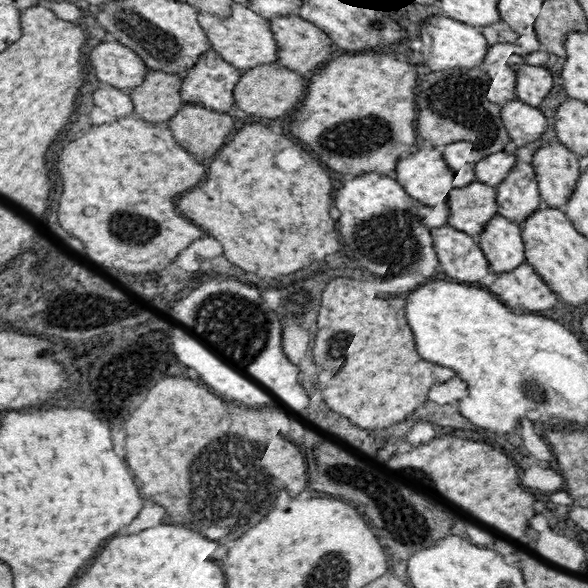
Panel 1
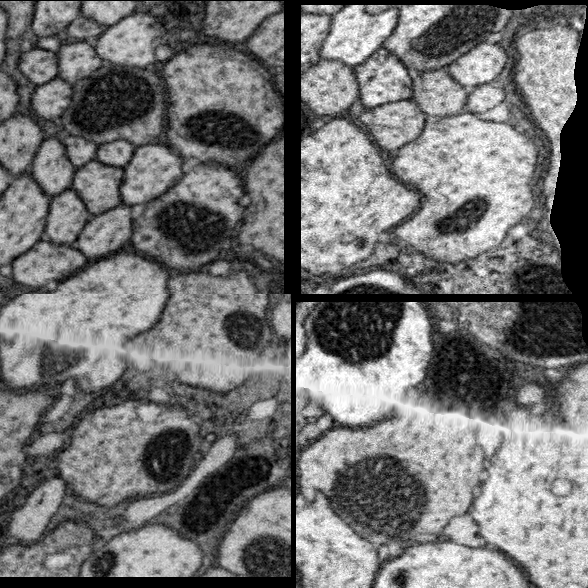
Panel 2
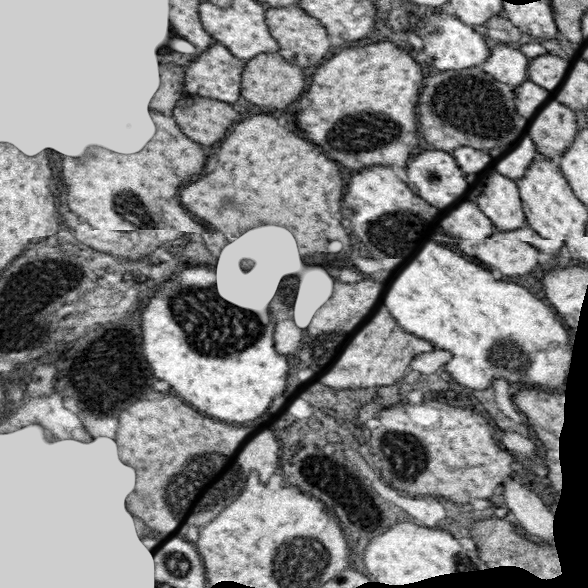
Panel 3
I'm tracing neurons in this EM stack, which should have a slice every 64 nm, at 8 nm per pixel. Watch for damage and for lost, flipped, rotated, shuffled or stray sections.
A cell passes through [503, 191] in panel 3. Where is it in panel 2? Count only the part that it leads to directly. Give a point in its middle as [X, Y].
[67, 215]

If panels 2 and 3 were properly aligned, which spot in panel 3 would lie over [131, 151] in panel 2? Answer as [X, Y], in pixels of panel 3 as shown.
[460, 160]

